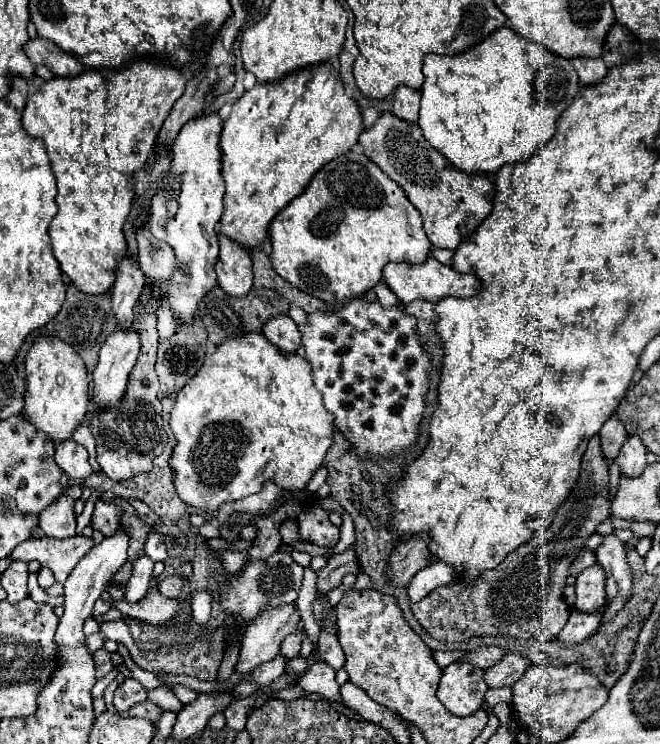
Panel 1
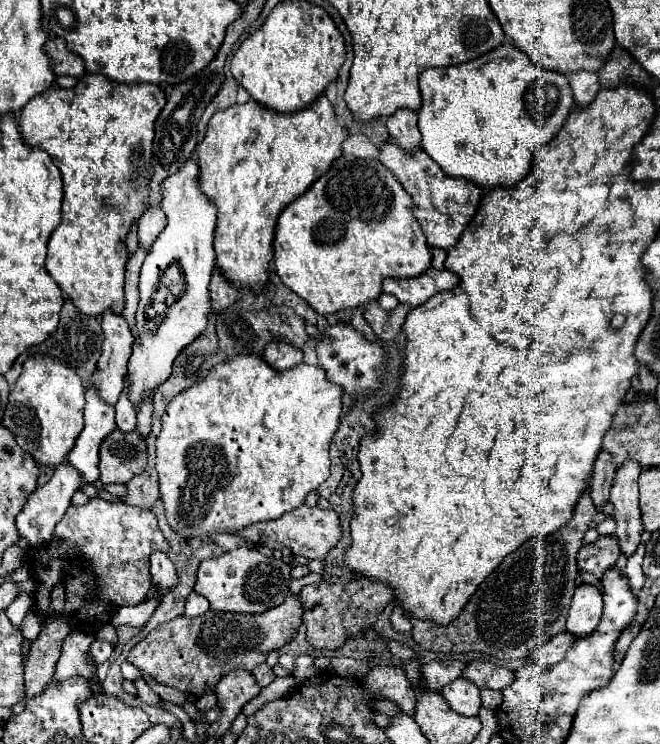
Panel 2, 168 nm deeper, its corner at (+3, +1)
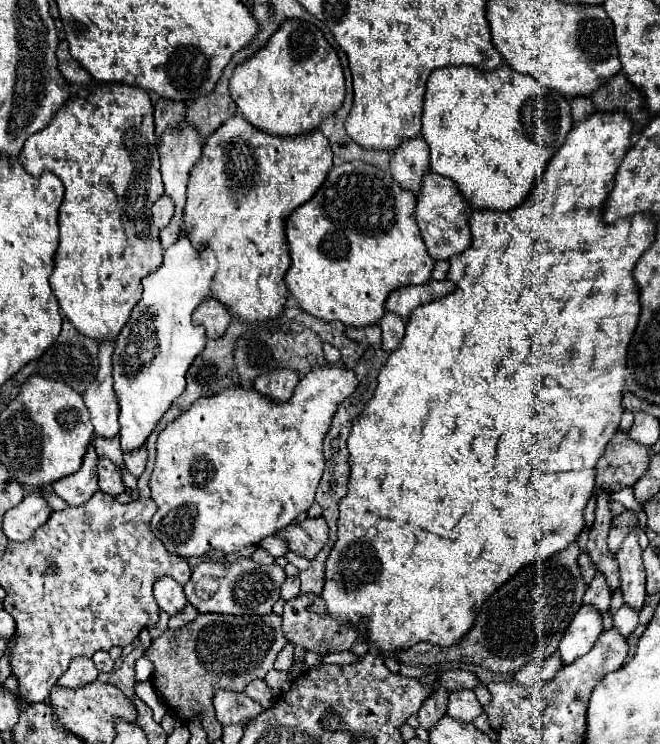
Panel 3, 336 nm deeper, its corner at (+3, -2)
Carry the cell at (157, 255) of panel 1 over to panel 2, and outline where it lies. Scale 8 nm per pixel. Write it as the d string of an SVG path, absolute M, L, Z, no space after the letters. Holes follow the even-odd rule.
M159 206L145 210L145 214L139 218L139 248L149 250L151 242L155 240L157 228L165 228L165 216Z

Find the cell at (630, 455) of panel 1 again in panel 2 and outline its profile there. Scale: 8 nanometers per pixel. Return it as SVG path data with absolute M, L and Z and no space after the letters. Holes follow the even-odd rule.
M635 458L623 462L623 466L617 468L609 498L615 506L613 512L613 518L617 522L615 536L619 538L621 552L625 552L627 556L635 552L635 548L639 546L639 536L643 532L639 512L639 488L637 488L637 478L641 472L643 468L639 468L639 462L635 462Z

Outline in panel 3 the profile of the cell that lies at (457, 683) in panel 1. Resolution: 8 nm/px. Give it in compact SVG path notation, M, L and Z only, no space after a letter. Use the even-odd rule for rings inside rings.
M469 689L463 691L453 691L449 695L449 705L447 705L447 715L451 715L453 719L459 721L473 721L475 717L479 717L483 713L481 703L477 701L475 693Z

